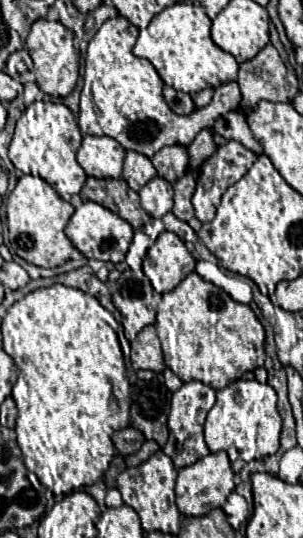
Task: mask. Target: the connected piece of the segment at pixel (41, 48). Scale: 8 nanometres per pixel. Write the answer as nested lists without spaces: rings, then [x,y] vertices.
[[[37,19],[31,25],[29,37],[25,41],[25,49],[29,51],[35,67],[37,85],[43,93],[53,97],[67,97],[75,89],[80,67],[80,54],[75,47],[73,31],[63,27],[59,21]]]

